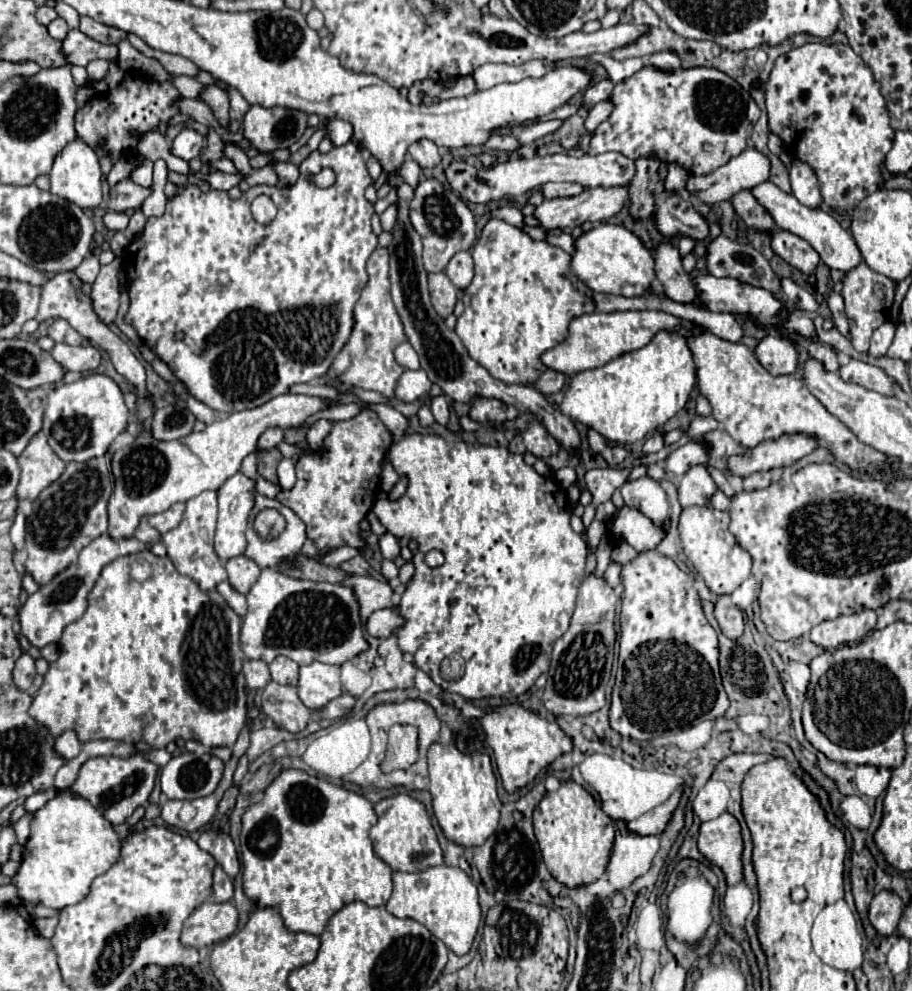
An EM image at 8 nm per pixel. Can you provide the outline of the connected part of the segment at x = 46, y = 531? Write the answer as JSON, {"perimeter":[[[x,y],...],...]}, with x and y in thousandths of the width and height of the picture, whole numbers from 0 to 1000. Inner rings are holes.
{"perimeter":[[[123,456],[96,466],[77,466],[70,478],[57,486],[37,507],[37,519],[29,527],[29,573],[42,589],[55,587],[64,577],[75,573],[86,557],[103,543],[118,535],[118,505],[125,496],[125,480],[121,478]]]}

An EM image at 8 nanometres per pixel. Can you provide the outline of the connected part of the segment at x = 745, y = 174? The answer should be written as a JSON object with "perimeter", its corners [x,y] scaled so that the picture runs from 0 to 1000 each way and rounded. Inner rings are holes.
{"perimeter":[[[820,147],[814,155],[803,159],[798,165],[789,168],[776,178],[757,178],[754,194],[774,206],[800,202],[809,192],[827,190],[840,184],[844,178],[844,161]]]}

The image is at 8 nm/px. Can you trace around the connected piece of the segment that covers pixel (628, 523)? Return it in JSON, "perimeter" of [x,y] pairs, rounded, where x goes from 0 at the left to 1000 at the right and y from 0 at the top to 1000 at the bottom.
{"perimeter":[[[684,511],[680,519],[673,523],[669,535],[678,543],[691,547],[691,551],[695,551],[700,557],[717,555],[728,543],[728,533],[717,531],[713,523],[689,511]]]}

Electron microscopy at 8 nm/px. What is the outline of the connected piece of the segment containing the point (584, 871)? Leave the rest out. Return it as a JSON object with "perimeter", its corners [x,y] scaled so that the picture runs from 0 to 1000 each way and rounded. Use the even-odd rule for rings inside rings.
{"perimeter":[[[629,787],[616,789],[610,799],[601,799],[586,815],[586,840],[594,866],[612,890],[638,894],[656,888],[664,880],[673,850],[673,829],[654,811],[649,801]]]}

